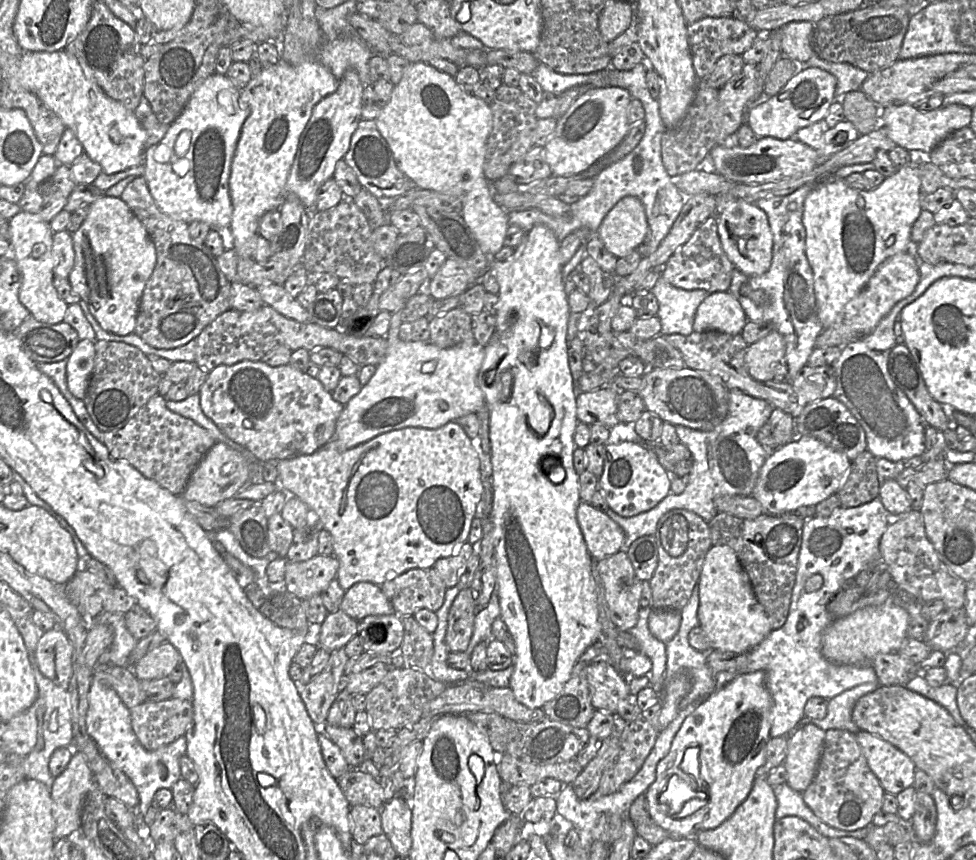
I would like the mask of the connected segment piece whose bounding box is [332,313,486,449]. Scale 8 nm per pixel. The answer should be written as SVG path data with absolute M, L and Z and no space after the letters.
M393 313L386 334L389 344L387 356L376 366L368 383L347 402L337 419L332 440L337 440L342 449L351 449L383 433L406 427L437 429L462 416L477 413L486 405L486 396L478 385L478 374L486 356L484 346L476 343L439 348L429 342L404 342L399 339L402 323L401 313Z

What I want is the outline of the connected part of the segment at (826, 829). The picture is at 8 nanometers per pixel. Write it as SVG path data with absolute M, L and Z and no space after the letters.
M787 782L776 785L774 787L774 794L777 800L777 809L775 813L776 820L786 816L797 816L809 823L818 832L829 839L834 837L854 837L864 839L871 830L870 826L853 831L840 830L829 826L818 818L805 804L802 798L802 793L792 789Z

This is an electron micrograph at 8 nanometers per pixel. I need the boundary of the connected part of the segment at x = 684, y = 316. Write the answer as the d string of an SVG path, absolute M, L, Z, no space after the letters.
M663 278L657 280L651 293L657 298L659 309L657 317L661 322L661 335L690 335L696 310L710 295L702 289L685 290L672 286Z

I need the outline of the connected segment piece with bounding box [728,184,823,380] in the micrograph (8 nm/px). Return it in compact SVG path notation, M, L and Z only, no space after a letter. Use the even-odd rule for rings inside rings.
M805 184L786 196L755 202L766 213L773 234L772 263L769 270L759 276L746 276L734 269L728 290L739 301L748 321L767 323L783 336L786 346L784 363L788 368L785 380L792 380L808 364L816 340L823 331L814 293L813 271L805 253L806 231L802 223L804 201L816 185ZM743 286L750 286L751 292L763 290L769 296L769 303L765 306L755 304L748 296L741 294Z

